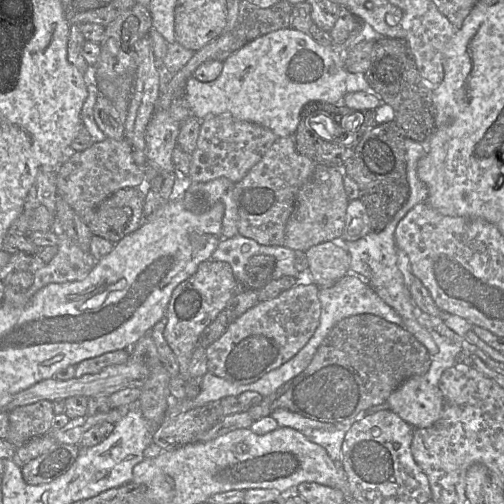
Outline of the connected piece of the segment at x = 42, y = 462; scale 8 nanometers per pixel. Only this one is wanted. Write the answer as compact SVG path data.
M56 443L40 456L21 466L29 485L47 484L67 472L79 454L79 445Z

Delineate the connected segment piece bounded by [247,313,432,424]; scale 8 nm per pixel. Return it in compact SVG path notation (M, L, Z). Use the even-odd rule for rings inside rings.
M373 314L348 316L333 326L301 374L247 411L254 421L283 408L319 422L341 424L361 411L385 403L405 380L424 376L431 357L402 325Z

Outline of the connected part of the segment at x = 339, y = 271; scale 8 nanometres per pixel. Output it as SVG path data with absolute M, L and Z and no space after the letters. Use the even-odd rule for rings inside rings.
M326 241L306 252L308 269L319 288L330 288L350 272L350 255L342 246Z

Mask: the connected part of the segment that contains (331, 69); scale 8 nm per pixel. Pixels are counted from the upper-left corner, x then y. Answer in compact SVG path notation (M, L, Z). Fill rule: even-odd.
M288 27L270 32L245 44L242 48L240 48L238 51L236 51L223 61L223 69L221 71L221 74L215 80L210 82L201 82L194 77L190 77L186 81L184 91L191 109L192 116L196 117L200 121L211 116L230 115L238 120L243 120L266 127L273 131L278 137L293 137L299 124L301 108L306 103L319 102L330 104L343 104L343 97L348 92L346 88L347 74L348 71L345 69L343 55L336 47L323 46L316 42L309 34L303 33L292 27Z

